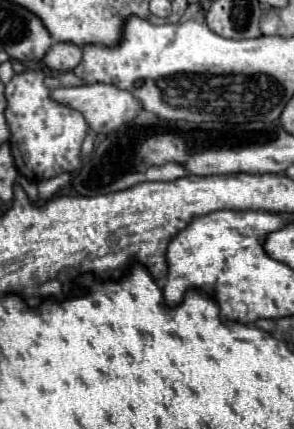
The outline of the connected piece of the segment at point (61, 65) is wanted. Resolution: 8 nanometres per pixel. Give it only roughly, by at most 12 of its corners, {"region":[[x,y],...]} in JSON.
{"region":[[53,44],[43,64],[53,72],[69,72],[81,62],[81,48]]}

